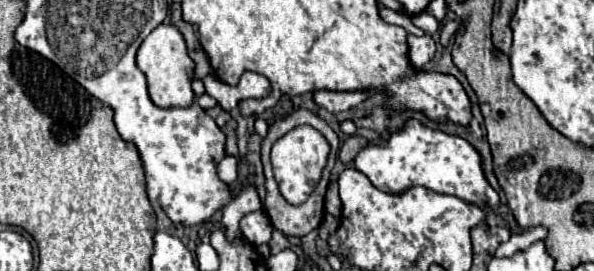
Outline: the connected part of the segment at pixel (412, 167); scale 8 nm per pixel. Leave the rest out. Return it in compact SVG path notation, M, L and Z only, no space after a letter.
M410 119L400 133L394 133L388 139L386 147L368 145L356 155L354 163L356 163L356 169L364 173L376 189L384 193L402 193L414 185L422 185L436 193L452 195L478 207L486 205L510 223L512 233L524 233L524 229L514 223L510 209L500 201L498 193L486 181L478 151L462 137L434 131L430 127L424 127L416 119Z

